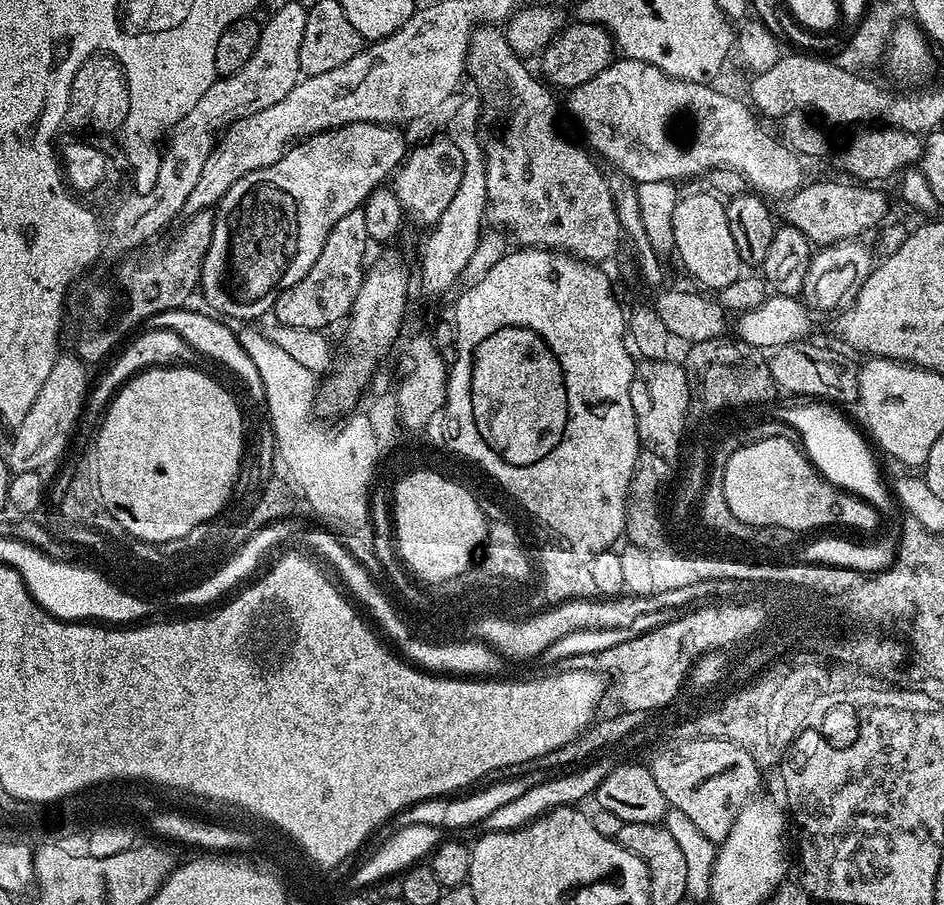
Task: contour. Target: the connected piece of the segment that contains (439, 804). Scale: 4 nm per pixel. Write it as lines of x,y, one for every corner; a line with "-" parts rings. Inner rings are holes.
532,768
526,771
530,772
520,774
512,780
504,780
492,784
472,794
470,794
471,792
468,792
452,797
432,797
428,800
420,800
418,803
414,803
410,807
396,812
387,823
380,824
371,834
371,843
375,847
380,846
389,840
390,836
393,835
395,831
402,829
402,827
412,825
430,825
448,831
456,828
466,828
474,824
482,824
485,819
492,814
492,812
497,810
497,808
518,798
519,796
522,796
522,794
528,792
530,788
538,786
538,784
542,784
546,779
548,779
547,771
539,768

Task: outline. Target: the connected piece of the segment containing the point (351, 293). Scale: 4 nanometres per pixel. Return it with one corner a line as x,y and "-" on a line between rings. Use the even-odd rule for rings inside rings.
357,210
338,218
326,238
326,246
318,262
310,266
306,278
294,282
290,290
277,298
274,319
286,326
317,330
327,329
327,324
336,324
339,320
341,323
352,311
354,298
358,298
358,290
364,281
366,261
369,259
368,247
370,241
366,234
363,211

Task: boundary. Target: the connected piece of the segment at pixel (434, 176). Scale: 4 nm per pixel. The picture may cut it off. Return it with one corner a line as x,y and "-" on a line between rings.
440,134
424,143
417,143
407,153
404,163
394,176
394,191
405,213
411,218
413,216
420,224
436,224
457,193
462,179
462,168
462,154
447,135

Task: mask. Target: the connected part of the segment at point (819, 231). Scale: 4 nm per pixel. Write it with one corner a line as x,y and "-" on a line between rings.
820,181
818,184
805,183
783,201
785,225
797,227
812,246
837,244
840,240
855,240
875,224
883,225
888,212
888,200
879,192
879,187
863,186
856,182
838,184

